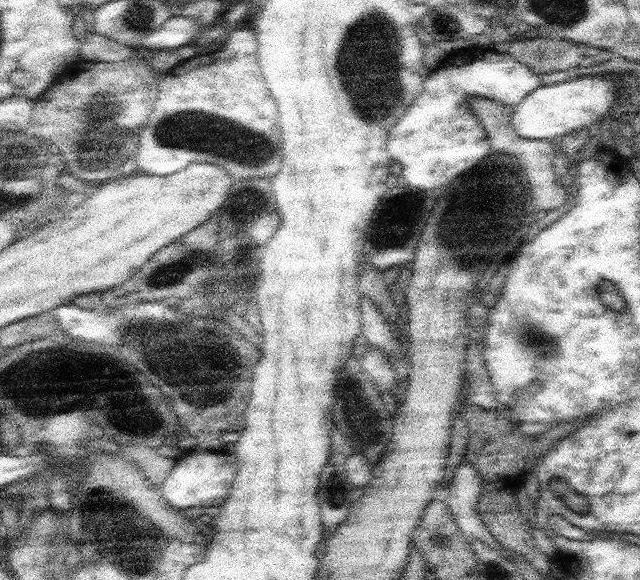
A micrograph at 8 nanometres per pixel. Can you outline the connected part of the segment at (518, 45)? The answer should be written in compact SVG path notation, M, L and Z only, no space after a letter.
M541 35L512 41L508 52L542 77L551 76L554 71L578 67L586 55L581 43Z

